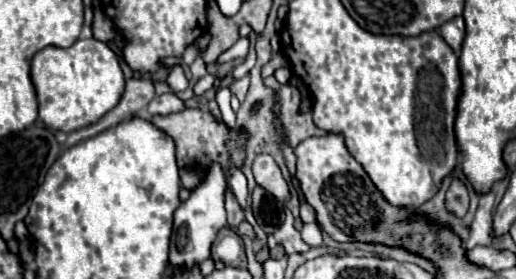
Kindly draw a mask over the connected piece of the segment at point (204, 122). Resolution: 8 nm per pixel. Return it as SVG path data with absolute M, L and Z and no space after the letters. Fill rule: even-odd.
M184 109L176 115L150 117L150 121L162 131L166 131L168 135L172 135L172 139L176 141L176 159L180 167L180 179L182 179L182 187L188 191L200 185L200 181L208 175L214 163L218 163L224 169L226 179L230 177L228 173L230 167L242 169L244 165L244 159L246 159L244 149L246 149L248 131L244 127L242 129L228 127L222 119L214 117L208 109Z

